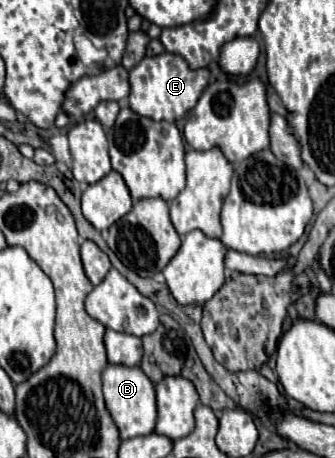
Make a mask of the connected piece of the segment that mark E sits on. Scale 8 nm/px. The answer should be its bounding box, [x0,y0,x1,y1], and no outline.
[129,53,209,121]

